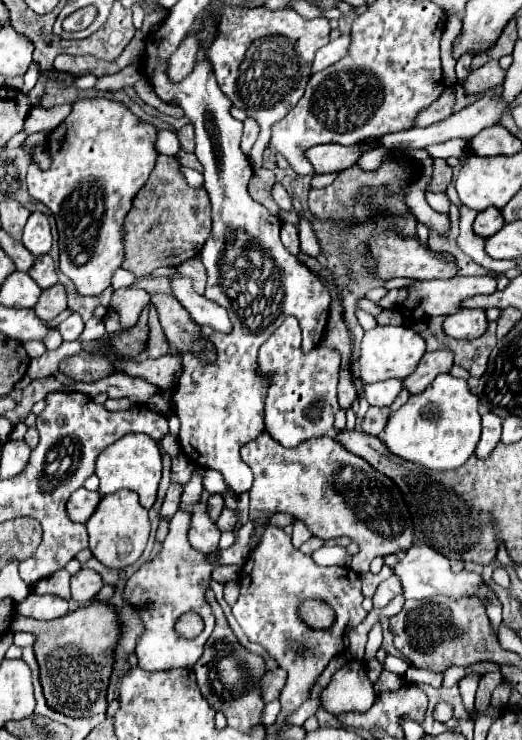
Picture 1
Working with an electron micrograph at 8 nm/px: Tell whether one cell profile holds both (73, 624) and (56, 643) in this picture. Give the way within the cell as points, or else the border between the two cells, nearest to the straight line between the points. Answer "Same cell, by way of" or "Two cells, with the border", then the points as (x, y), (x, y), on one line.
Same cell, by way of (67, 636)

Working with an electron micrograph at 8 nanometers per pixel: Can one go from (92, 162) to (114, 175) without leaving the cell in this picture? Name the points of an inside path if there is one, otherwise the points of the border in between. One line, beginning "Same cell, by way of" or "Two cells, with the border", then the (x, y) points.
Same cell, by way of (101, 171)

